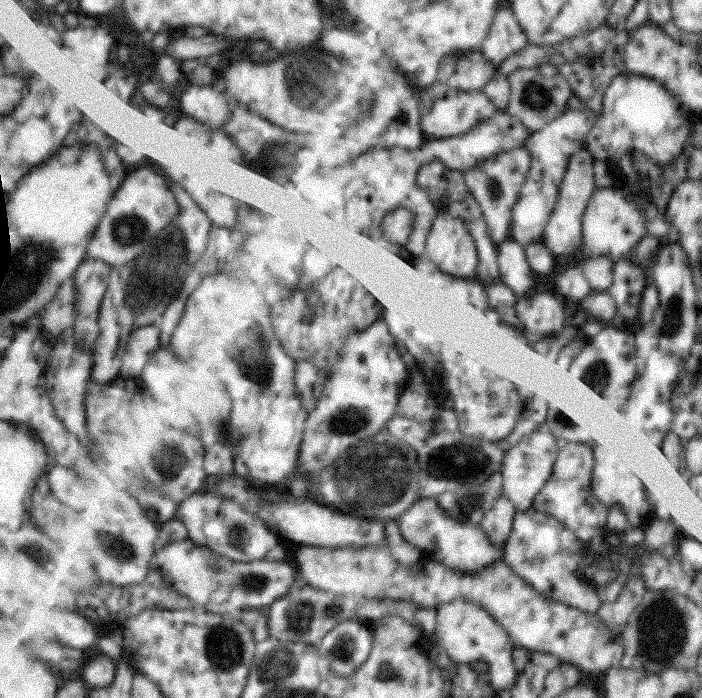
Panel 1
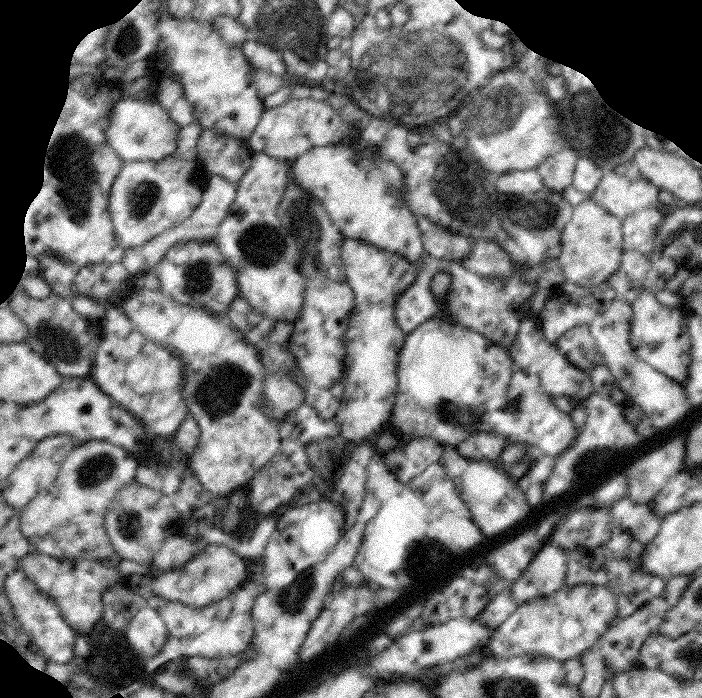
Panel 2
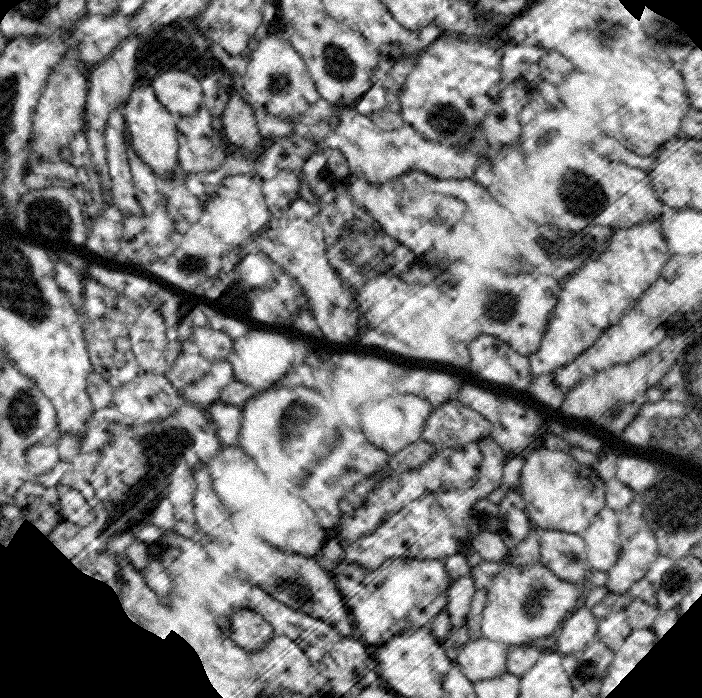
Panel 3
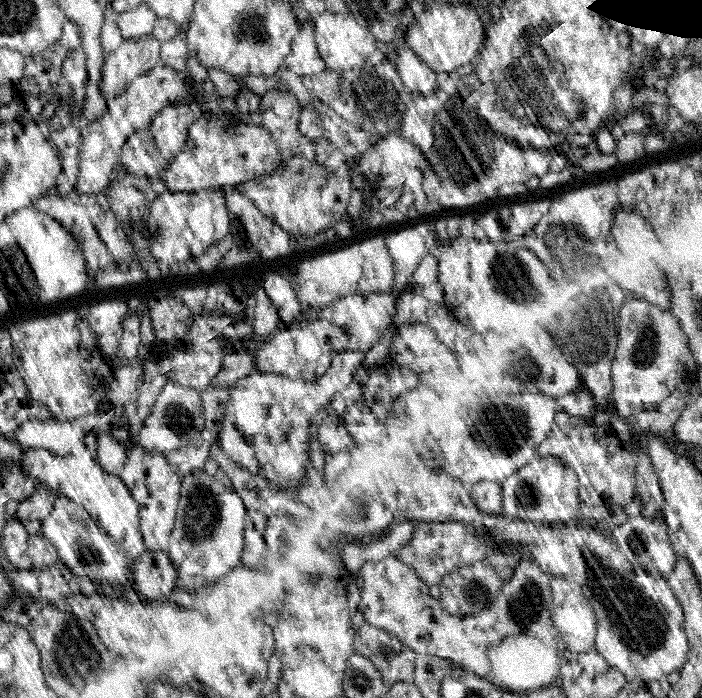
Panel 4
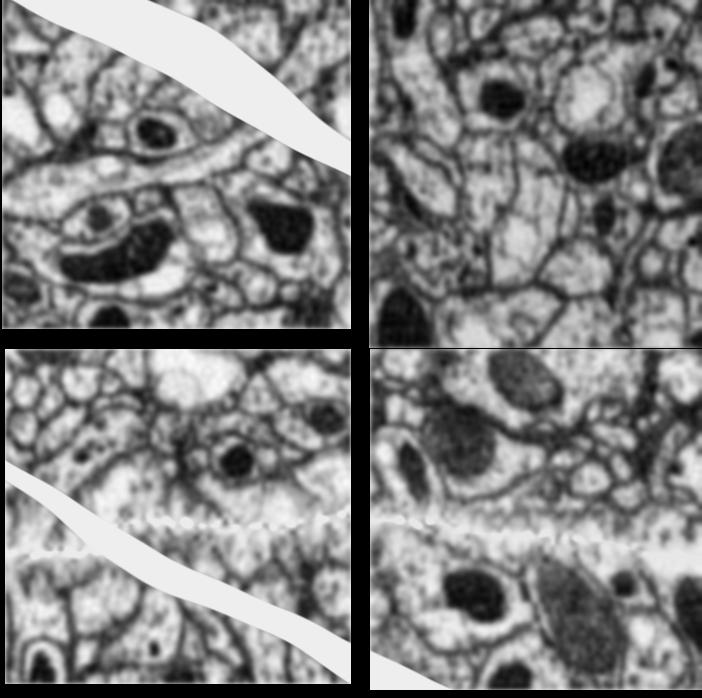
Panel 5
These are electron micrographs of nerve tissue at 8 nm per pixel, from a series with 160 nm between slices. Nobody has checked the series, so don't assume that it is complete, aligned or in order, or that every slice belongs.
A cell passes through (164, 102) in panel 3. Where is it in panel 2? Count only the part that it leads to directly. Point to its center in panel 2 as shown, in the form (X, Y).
(146, 634)

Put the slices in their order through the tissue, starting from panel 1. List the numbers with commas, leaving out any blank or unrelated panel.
1, 5, 4, 2, 3

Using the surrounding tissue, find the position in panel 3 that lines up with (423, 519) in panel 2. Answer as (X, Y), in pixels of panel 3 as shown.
(266, 304)

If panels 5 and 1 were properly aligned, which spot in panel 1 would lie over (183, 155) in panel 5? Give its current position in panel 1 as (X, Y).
(154, 473)

